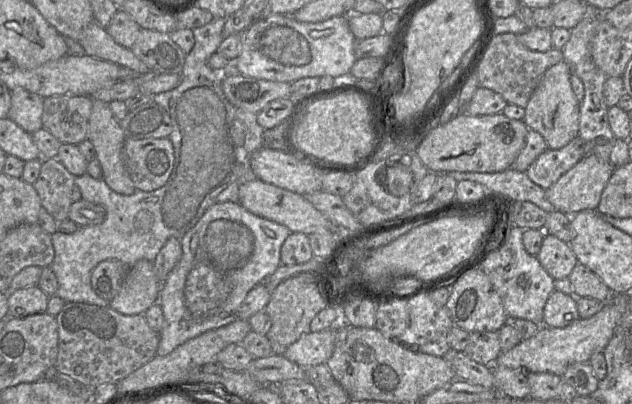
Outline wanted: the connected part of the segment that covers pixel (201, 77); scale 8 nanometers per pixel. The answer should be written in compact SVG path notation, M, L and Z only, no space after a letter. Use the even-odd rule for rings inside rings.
M215 17L210 23L192 29L195 44L186 55L177 87L153 95L154 102L161 105L170 115L173 130L169 136L174 146L174 165L164 186L150 192L136 190L131 195L122 195L111 190L103 179L94 179L88 173L75 176L75 185L79 187L83 200L100 204L106 210L102 223L79 227L72 234L56 231L51 235L54 248L54 260L50 265L58 281L56 296L65 303L78 302L105 307L109 302L99 297L91 286L93 269L102 261L119 260L133 265L140 259L154 262L160 249L170 237L181 239L213 204L220 202L238 202L241 184L258 179L251 167L251 158L255 151L263 147L263 131L256 113L244 111L226 98L222 89L223 76L208 65L210 56L215 53L223 40L223 27L226 18Z

